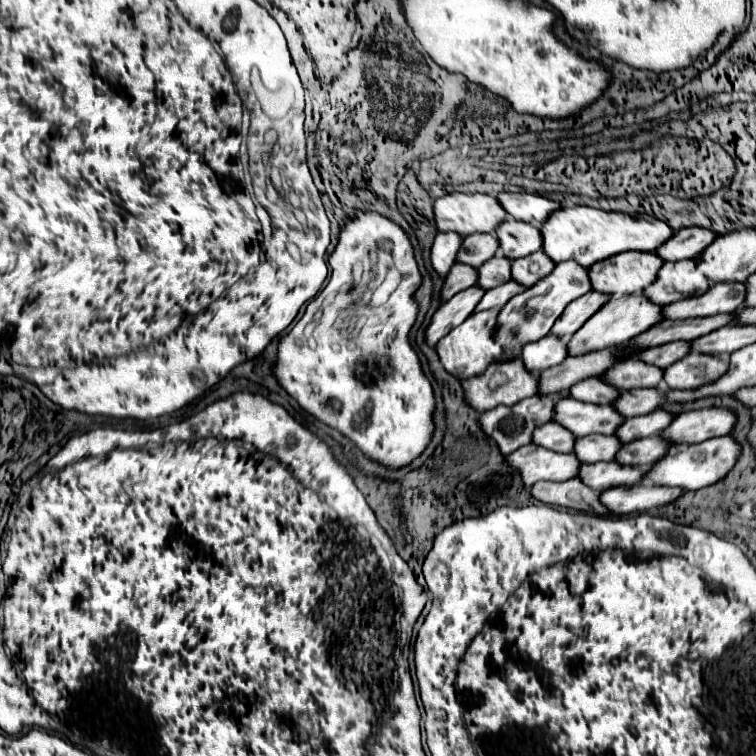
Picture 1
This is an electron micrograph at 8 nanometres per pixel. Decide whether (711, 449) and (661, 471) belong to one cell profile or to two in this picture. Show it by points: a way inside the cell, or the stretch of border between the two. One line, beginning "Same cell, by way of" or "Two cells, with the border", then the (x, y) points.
Same cell, by way of (686, 456)

